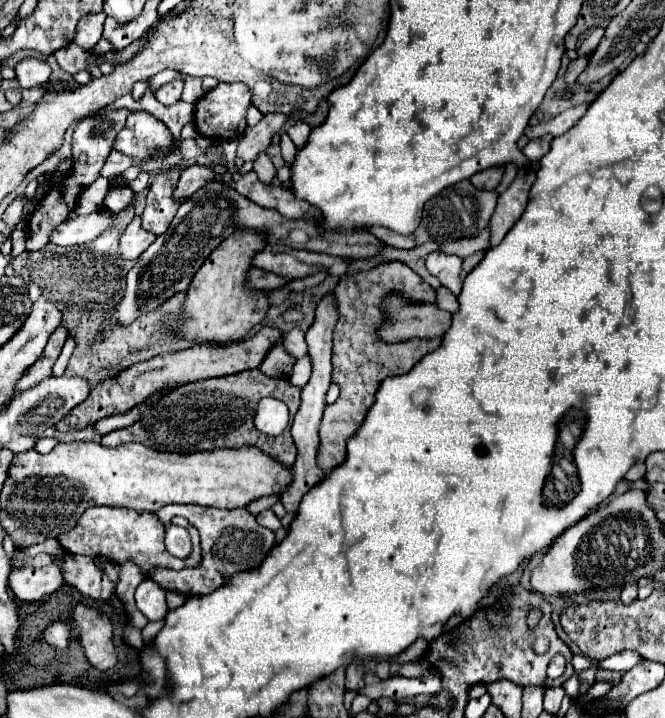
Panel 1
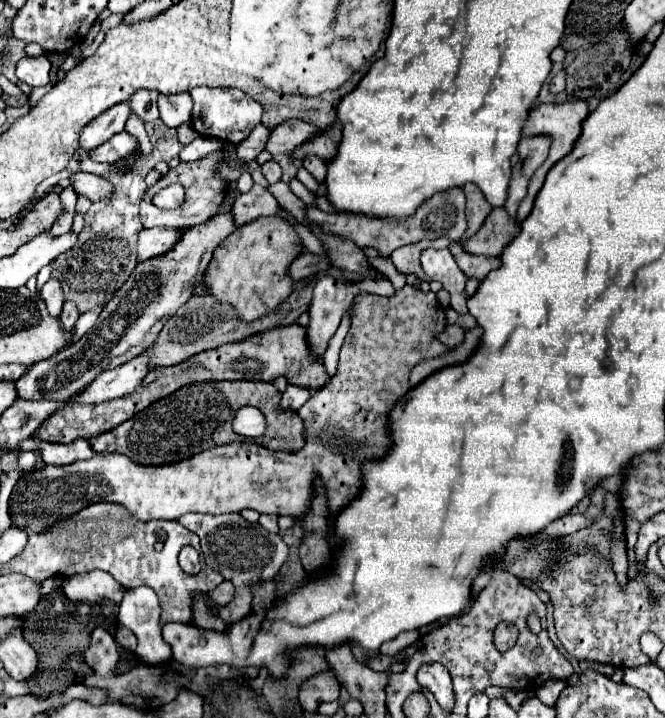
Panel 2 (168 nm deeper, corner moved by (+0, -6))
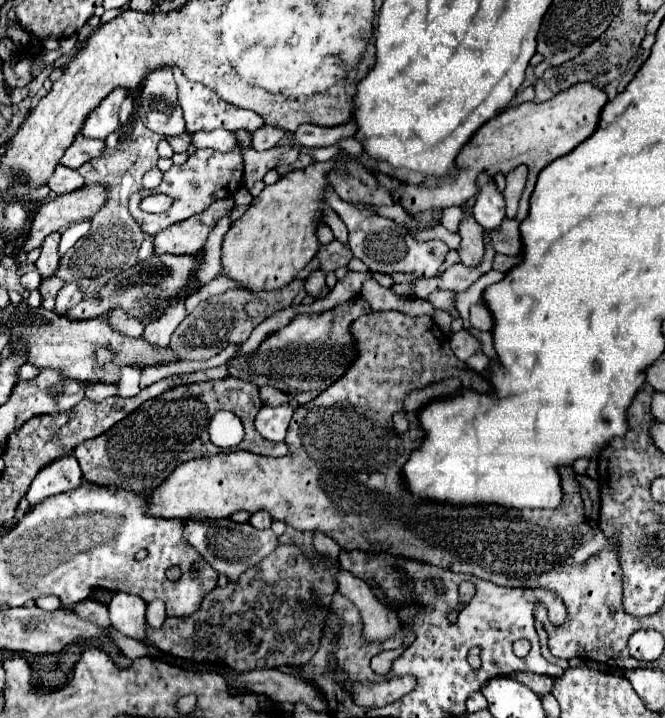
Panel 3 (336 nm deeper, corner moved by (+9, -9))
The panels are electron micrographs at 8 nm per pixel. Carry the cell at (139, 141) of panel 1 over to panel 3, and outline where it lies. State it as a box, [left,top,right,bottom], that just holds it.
[61,134,105,168]

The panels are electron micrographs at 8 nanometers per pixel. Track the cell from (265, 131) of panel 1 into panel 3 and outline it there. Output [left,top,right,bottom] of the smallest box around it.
[293,122,355,148]

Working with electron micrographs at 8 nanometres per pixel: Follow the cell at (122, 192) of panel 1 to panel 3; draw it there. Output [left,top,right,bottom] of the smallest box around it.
[47,164,85,194]

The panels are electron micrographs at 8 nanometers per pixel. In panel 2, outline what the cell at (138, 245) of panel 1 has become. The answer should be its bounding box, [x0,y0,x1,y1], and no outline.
[138,227,180,261]

